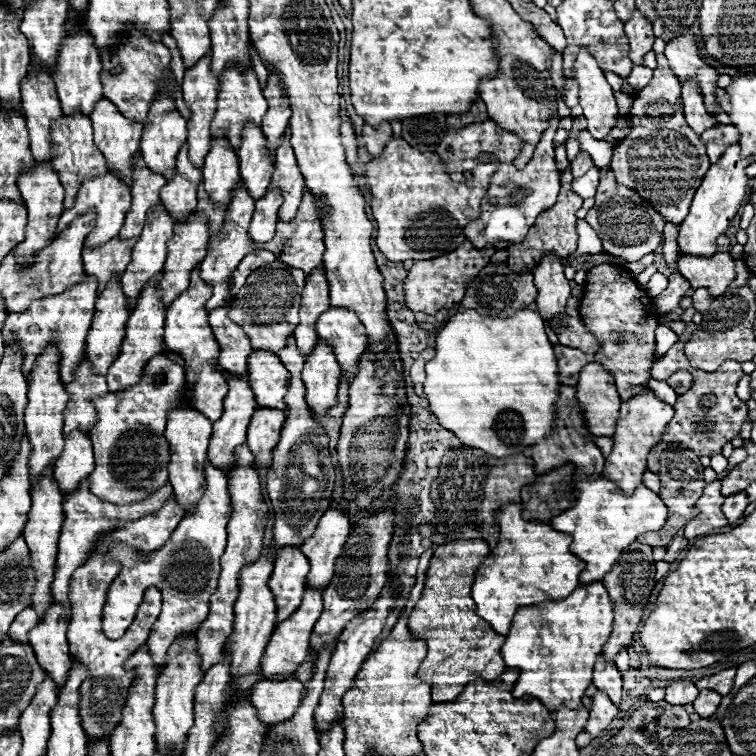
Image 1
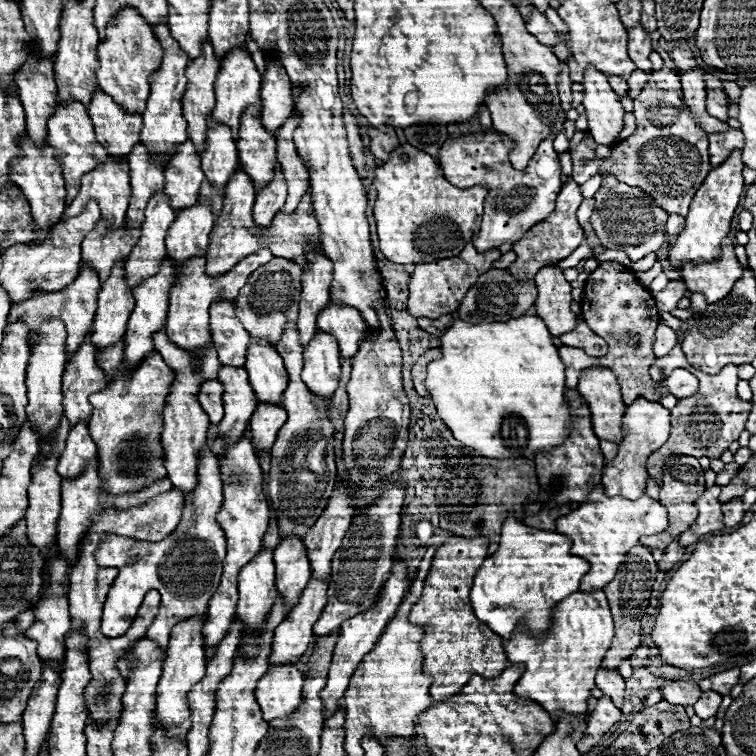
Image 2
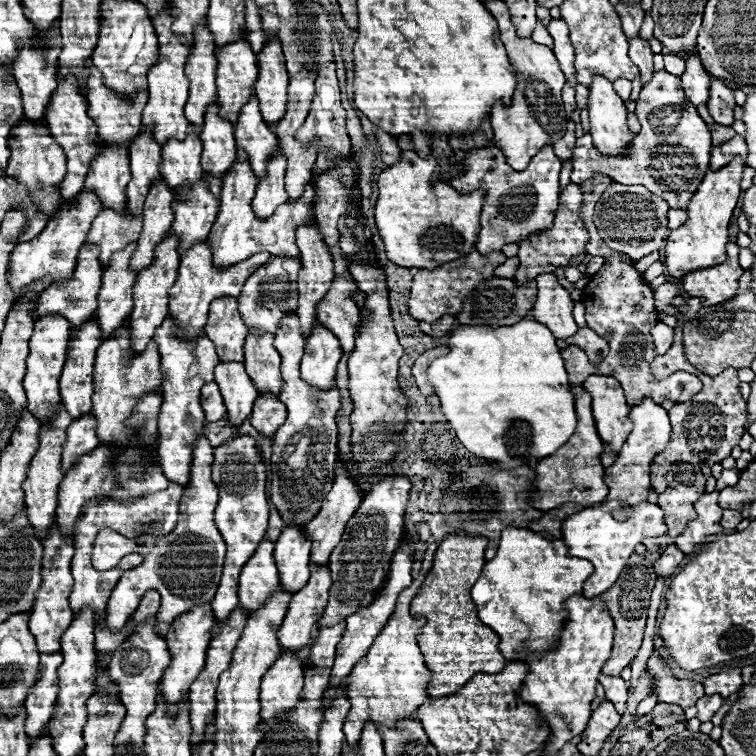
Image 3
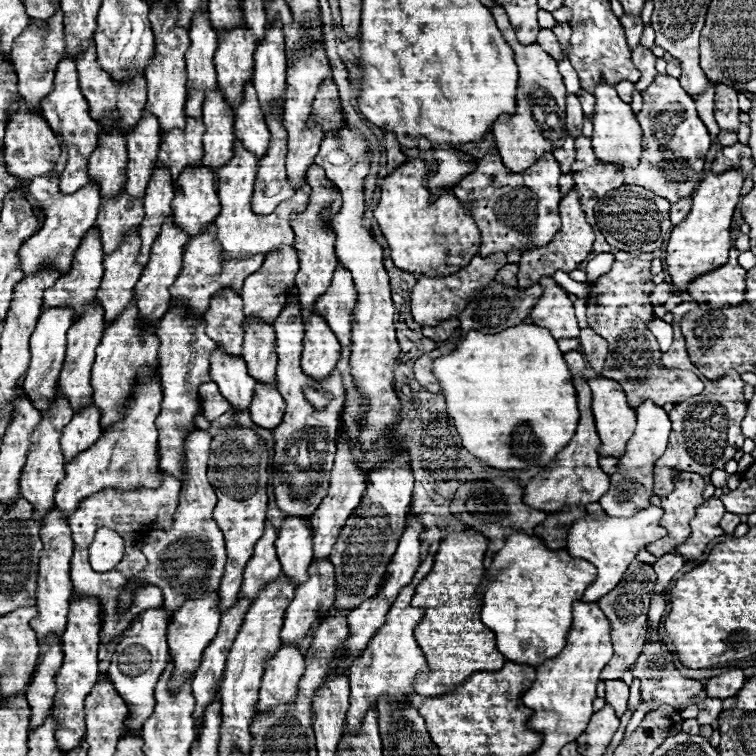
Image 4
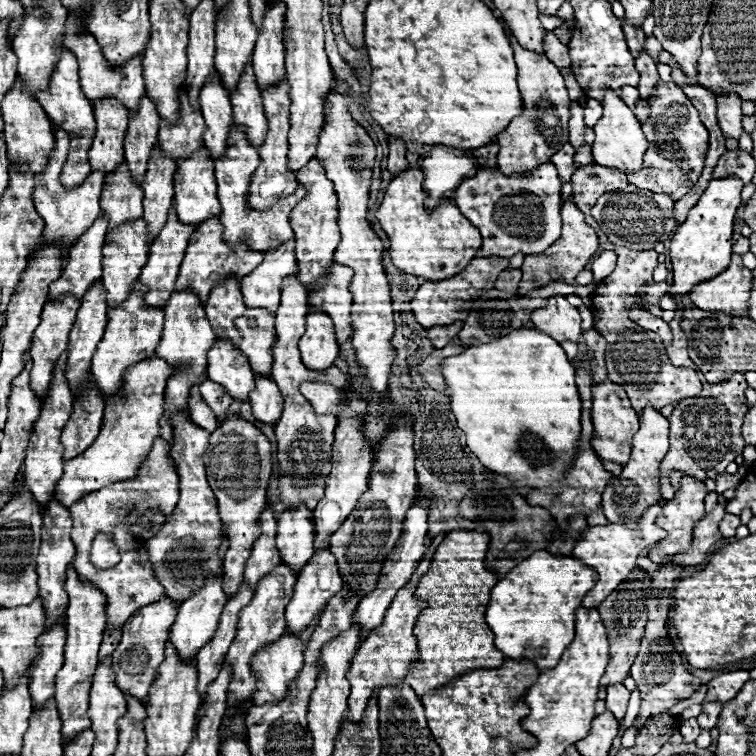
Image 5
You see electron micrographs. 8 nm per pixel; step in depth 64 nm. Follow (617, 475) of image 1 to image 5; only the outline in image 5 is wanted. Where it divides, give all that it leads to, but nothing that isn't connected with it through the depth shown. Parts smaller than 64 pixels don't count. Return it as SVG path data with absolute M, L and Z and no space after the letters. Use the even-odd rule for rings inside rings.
M646 404L640 414L640 428L632 438L630 460L622 466L622 474L610 480L610 490L602 494L602 508L608 520L636 520L644 512L644 508L656 504L660 500L658 478L660 478L660 460L668 452L668 420L660 414L660 410Z

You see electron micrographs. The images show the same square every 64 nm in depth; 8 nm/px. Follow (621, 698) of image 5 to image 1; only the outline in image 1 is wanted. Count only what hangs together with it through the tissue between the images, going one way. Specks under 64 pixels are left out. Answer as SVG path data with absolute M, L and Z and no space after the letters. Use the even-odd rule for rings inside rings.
M604 654L598 656L594 664L592 682L598 690L606 692L614 704L620 704L622 698L622 672L614 666L614 662L608 662Z

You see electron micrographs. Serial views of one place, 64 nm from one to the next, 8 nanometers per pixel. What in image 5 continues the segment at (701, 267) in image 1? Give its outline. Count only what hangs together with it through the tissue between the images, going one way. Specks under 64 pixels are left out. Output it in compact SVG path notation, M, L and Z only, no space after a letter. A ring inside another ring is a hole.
M732 254L730 266L718 276L696 284L690 292L690 298L696 308L706 312L746 314L750 288L752 272L742 266L740 254Z

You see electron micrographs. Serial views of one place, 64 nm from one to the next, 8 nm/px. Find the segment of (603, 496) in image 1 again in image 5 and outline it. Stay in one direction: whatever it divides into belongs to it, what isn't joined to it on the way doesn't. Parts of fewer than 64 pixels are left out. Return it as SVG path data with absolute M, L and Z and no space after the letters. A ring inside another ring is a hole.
M654 504L650 506L636 522L634 528L630 528L624 522L610 522L606 526L588 526L586 530L582 530L580 538L576 540L576 546L572 550L574 558L580 558L584 564L592 566L598 572L598 582L592 590L588 590L588 594L582 600L582 606L588 608L596 608L600 604L600 600L604 600L604 596L608 596L612 590L618 588L620 582L624 582L630 574L630 570L636 566L636 558L648 550L650 546L654 546L658 540L666 538L666 532L662 528L658 528L656 516L662 512L662 506Z

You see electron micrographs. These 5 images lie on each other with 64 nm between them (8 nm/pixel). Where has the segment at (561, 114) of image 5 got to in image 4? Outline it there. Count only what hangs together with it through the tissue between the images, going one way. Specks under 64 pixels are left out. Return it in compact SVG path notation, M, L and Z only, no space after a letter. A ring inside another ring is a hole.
M494 4L492 14L496 18L496 24L504 36L504 40L510 44L514 50L514 58L520 70L520 80L518 80L518 92L516 92L516 112L514 114L500 114L498 120L494 122L494 138L496 138L496 148L502 156L504 166L510 172L524 172L530 168L542 152L552 152L554 148L562 146L566 138L566 88L564 80L558 72L558 62L540 48L540 44L520 44L516 40L514 28L508 22L506 10L498 4Z

